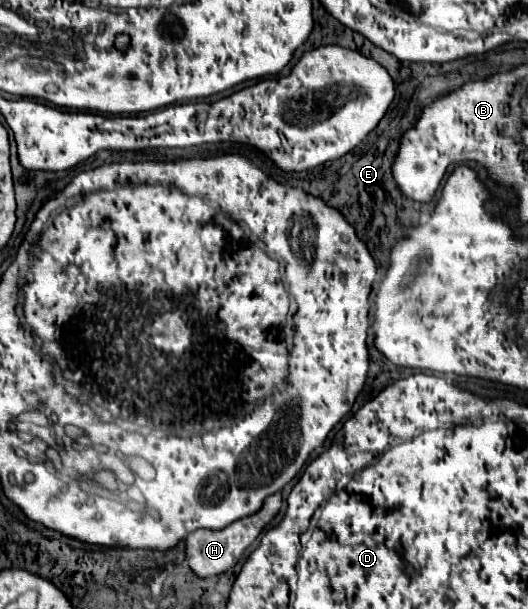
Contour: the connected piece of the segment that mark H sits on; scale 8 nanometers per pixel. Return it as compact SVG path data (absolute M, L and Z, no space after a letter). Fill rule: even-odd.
M271 494L269 498L265 498L261 510L257 514L251 514L249 518L241 518L233 524L229 524L225 530L195 530L187 536L187 558L189 558L189 568L201 576L215 576L221 574L225 570L229 570L231 566L237 564L237 560L241 558L241 554L247 550L247 546L261 534L261 530L271 522L271 518L279 512L281 508L281 494Z

